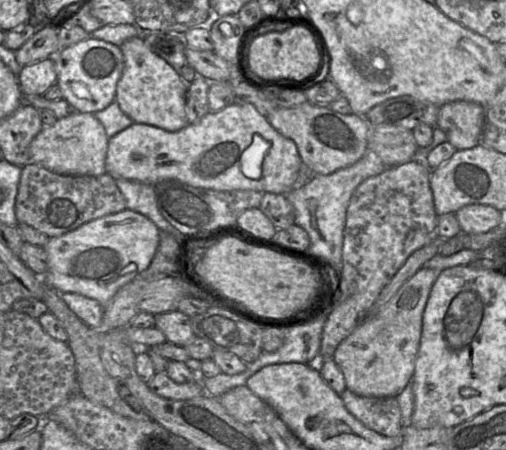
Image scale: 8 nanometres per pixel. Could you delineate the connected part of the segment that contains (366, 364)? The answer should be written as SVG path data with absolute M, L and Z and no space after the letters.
M423 267L411 277L374 316L369 316L337 347L333 360L344 375L346 388L363 397L397 397L412 379L420 346L422 320L431 289L439 271Z

